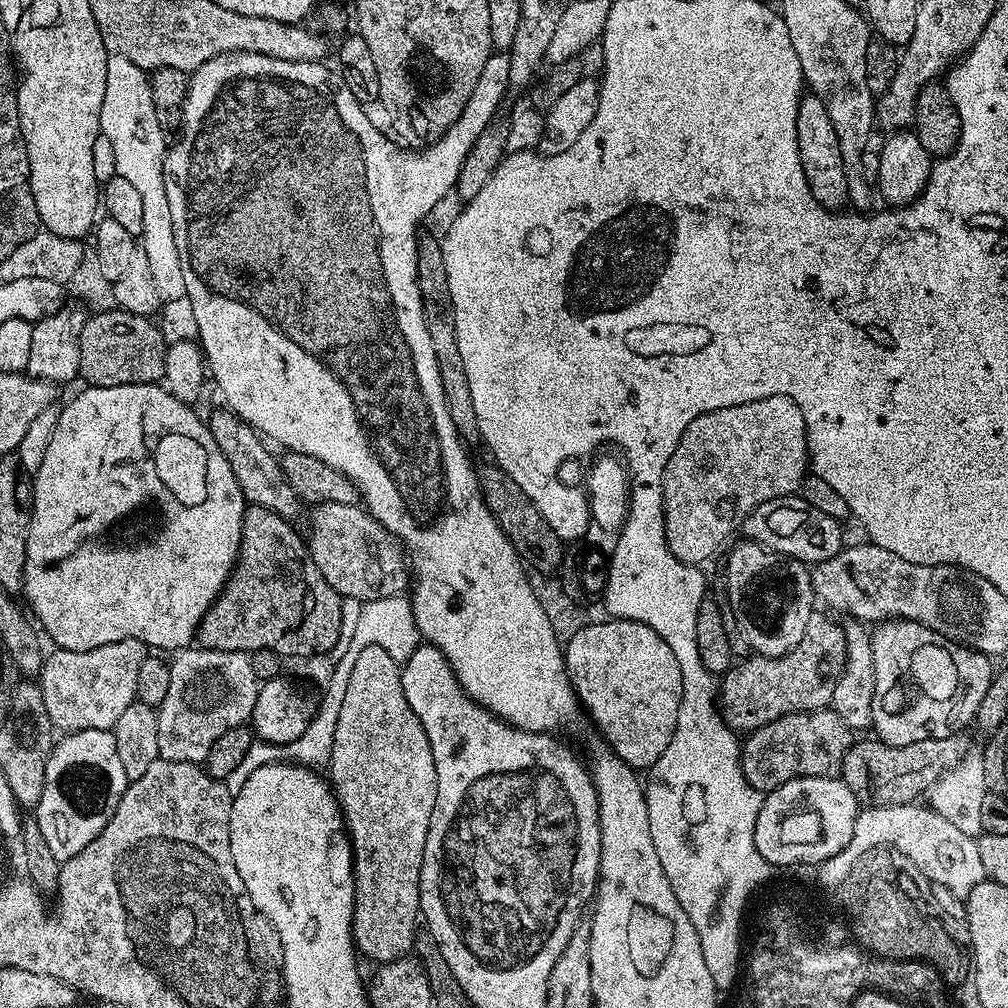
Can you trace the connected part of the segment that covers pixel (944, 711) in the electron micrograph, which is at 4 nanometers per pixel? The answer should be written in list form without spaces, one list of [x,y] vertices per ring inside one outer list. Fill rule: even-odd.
[[[889,618],[877,623],[870,635],[874,650],[871,731],[875,739],[890,746],[910,746],[910,742],[926,738],[946,738],[963,733],[964,727],[975,721],[978,706],[982,698],[986,698],[986,690],[994,675],[993,661],[989,657],[964,644],[957,644],[955,640],[947,640],[916,620]]]

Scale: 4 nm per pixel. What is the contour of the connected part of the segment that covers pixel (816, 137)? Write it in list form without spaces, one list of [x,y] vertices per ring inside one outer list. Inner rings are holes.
[[[804,94],[800,97],[796,115],[796,135],[798,154],[810,194],[829,210],[840,210],[849,203],[847,196],[846,173],[842,166],[842,155],[838,148],[838,135],[834,134],[833,123],[826,112],[826,107],[816,95]]]

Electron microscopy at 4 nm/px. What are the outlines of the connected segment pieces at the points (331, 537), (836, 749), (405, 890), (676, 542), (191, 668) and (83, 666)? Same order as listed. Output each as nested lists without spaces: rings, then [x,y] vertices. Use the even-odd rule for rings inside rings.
[[[317,504],[308,516],[308,532],[306,543],[308,553],[318,566],[318,574],[330,582],[330,586],[345,601],[377,600],[387,596],[395,596],[406,584],[406,553],[396,537],[385,532],[384,527],[368,513],[368,509],[355,504]]]
[[[819,708],[817,712],[795,712],[786,714],[774,722],[766,722],[766,726],[756,728],[747,733],[740,750],[742,774],[750,786],[754,786],[761,794],[773,792],[778,786],[796,780],[799,776],[834,776],[842,772],[844,756],[854,743],[854,732],[846,726],[846,722],[834,711]]]
[[[370,646],[366,650],[362,650],[362,654],[358,654],[358,658],[354,662],[354,666],[350,670],[350,678],[346,682],[346,694],[342,698],[342,710],[338,710],[338,726],[334,726],[334,738],[332,739],[332,754],[326,761],[327,779],[330,781],[333,792],[336,793],[336,801],[340,803],[340,814],[344,817],[344,826],[348,834],[348,840],[352,843],[352,869],[354,870],[354,878],[356,879],[356,889],[354,890],[354,914],[352,915],[352,943],[355,944],[357,953],[361,957],[364,956],[368,960],[376,960],[377,965],[389,964],[392,960],[398,960],[409,955],[408,952],[412,948],[412,939],[416,936],[416,920],[418,924],[418,917],[420,916],[420,871],[422,870],[422,854],[426,846],[426,830],[430,830],[430,814],[434,814],[434,802],[436,801],[436,767],[434,766],[434,754],[426,732],[422,730],[422,724],[418,717],[414,714],[414,710],[410,710],[410,706],[406,702],[406,696],[402,690],[402,682],[400,681],[401,665],[398,663],[396,657],[391,656],[384,648],[378,646]]]
[[[771,396],[702,414],[695,424],[686,426],[664,471],[664,525],[668,549],[682,563],[697,565],[719,545],[729,543],[728,535],[735,528],[737,531],[759,504],[776,496],[799,493],[808,463],[806,422],[802,410],[790,398]]]
[[[189,646],[173,656],[168,665],[170,687],[156,708],[160,759],[203,765],[218,737],[251,717],[260,684],[247,652]]]
[[[137,640],[106,642],[106,646],[94,646],[94,650],[81,652],[72,648],[49,651],[38,683],[53,729],[64,734],[78,730],[111,730],[126,706],[136,700],[138,670],[148,655],[149,645]]]

